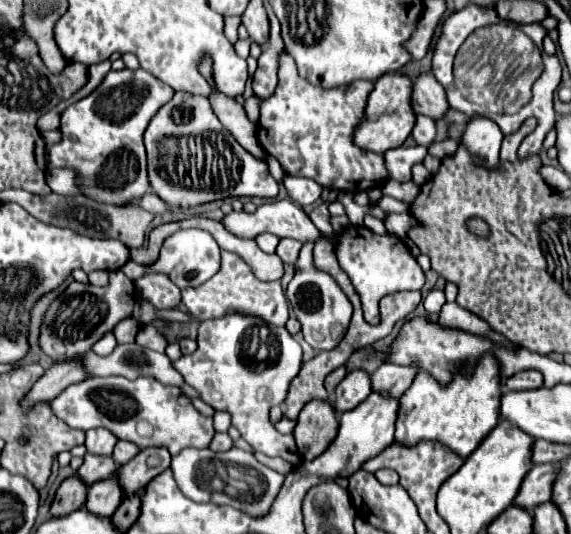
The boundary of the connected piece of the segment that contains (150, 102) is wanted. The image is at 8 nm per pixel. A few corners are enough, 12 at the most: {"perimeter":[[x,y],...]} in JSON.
{"perimeter":[[108,72],[64,110],[48,168],[112,206],[150,190],[142,134],[172,96]]}

